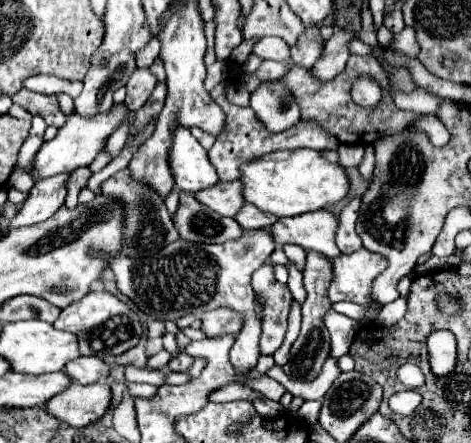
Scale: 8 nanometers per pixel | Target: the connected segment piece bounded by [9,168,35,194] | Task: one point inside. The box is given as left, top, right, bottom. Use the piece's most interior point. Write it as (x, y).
(21, 180)

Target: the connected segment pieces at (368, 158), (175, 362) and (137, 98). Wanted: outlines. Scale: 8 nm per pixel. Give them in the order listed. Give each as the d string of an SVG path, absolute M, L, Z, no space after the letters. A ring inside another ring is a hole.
M373 144L371 146L365 146L365 158L361 162L361 166L358 167L360 175L369 182L373 176L373 170L375 168L375 150L373 150Z
M181 352L179 356L175 356L175 358L171 358L171 360L169 360L167 368L169 368L169 370L173 370L173 372L187 372L187 370L191 368L191 364L193 364L193 358L191 358L189 354Z
M135 70L127 82L125 106L129 106L129 110L143 108L151 96L151 92L155 90L155 86L157 86L157 78L149 70Z

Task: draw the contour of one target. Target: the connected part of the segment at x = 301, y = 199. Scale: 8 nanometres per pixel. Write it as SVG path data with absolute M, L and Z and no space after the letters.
M297 148L297 150L275 150L271 154L263 154L261 158L241 164L243 198L245 202L257 206L261 212L275 214L277 218L297 216L305 212L313 212L319 208L327 208L349 192L349 180L345 170L339 164L331 164L317 150Z

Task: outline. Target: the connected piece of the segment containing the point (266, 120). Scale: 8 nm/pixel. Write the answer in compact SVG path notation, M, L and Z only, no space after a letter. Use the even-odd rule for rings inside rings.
M277 80L261 84L251 94L251 108L263 126L273 134L289 130L299 122L299 110L293 96Z

